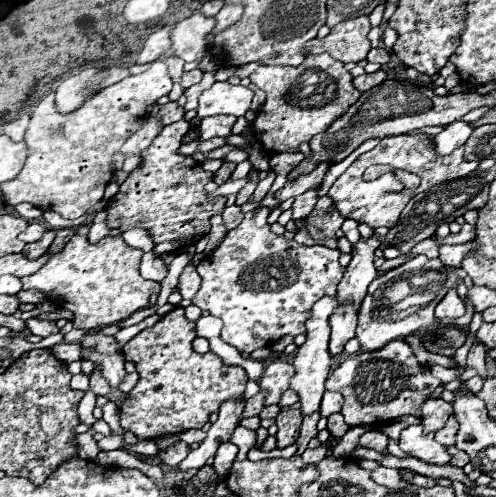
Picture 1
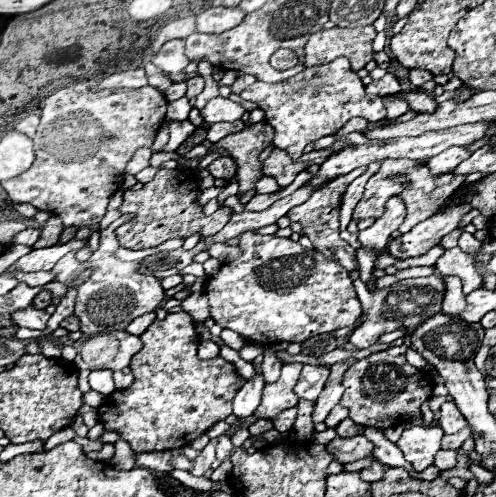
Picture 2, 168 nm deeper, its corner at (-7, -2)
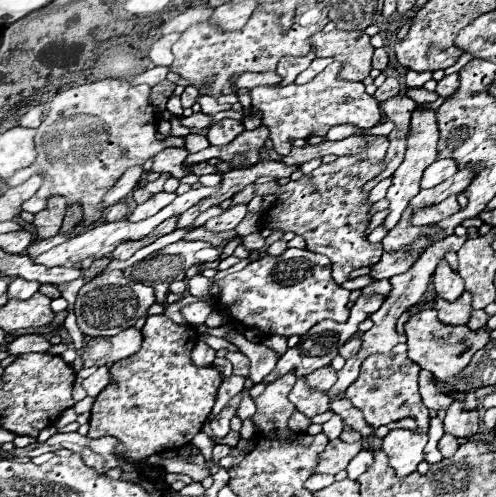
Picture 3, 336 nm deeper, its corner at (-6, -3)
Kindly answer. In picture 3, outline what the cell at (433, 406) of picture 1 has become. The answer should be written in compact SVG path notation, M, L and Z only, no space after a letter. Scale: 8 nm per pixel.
M453 402L447 408L447 416L443 420L445 432L453 434L457 438L471 438L479 430L479 412L477 410L465 410L461 402Z

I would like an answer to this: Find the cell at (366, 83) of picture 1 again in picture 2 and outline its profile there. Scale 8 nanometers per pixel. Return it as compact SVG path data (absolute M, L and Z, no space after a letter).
M386 73L382 79L372 81L370 85L366 85L366 91L384 97L384 95L390 95L390 93L398 93L400 91L400 83L392 73Z

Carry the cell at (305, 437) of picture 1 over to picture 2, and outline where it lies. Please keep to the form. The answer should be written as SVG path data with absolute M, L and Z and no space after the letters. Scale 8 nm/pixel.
M348 359L348 361L336 363L336 365L330 367L328 385L324 387L324 391L320 393L320 397L316 399L316 405L314 405L314 413L312 413L312 421L314 421L314 423L322 423L322 421L326 419L326 415L330 413L330 409L340 401L342 391L344 391L344 387L340 385L340 381L342 381L344 371L346 371L352 363L354 363L354 359Z

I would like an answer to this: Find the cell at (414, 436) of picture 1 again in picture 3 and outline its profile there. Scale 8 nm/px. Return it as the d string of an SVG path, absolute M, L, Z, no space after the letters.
M391 430L381 444L381 450L389 456L389 466L397 476L407 476L415 472L417 464L423 460L423 448L427 444L427 434L415 434L411 430Z

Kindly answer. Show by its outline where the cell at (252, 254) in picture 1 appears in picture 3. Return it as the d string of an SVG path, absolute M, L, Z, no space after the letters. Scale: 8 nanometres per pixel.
M289 248L283 256L263 256L249 262L241 272L229 274L217 282L221 288L221 308L247 328L257 328L261 334L307 334L311 326L321 320L345 322L349 318L349 290L341 288L331 276L331 262L327 256Z

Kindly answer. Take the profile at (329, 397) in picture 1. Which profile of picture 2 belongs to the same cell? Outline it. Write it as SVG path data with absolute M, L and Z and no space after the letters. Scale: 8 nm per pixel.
M336 405L336 407L328 413L328 417L326 417L324 423L326 423L328 427L336 427L336 425L338 425L342 419L346 419L346 417L348 417L348 409L342 407L342 405Z

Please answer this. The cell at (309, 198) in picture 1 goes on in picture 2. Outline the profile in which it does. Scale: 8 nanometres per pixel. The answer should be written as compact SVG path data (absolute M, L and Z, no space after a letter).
M360 167L360 169L350 171L348 175L340 175L340 177L332 179L330 183L326 183L324 187L320 187L318 191L314 191L308 201L304 201L302 205L298 205L298 207L294 207L294 209L290 209L290 211L286 213L286 215L290 217L290 221L298 221L298 223L302 225L302 233L312 241L312 245L314 245L320 253L324 253L324 255L328 255L328 257L336 257L338 263L340 263L344 269L348 269L348 271L356 269L358 263L356 263L356 259L354 259L354 253L356 253L356 251L354 251L346 241L340 239L340 231L338 231L338 225L340 225L340 223L338 223L338 207L340 207L340 199L342 199L342 193L346 191L346 187L348 187L358 175L362 175L364 171L366 171L366 167Z

